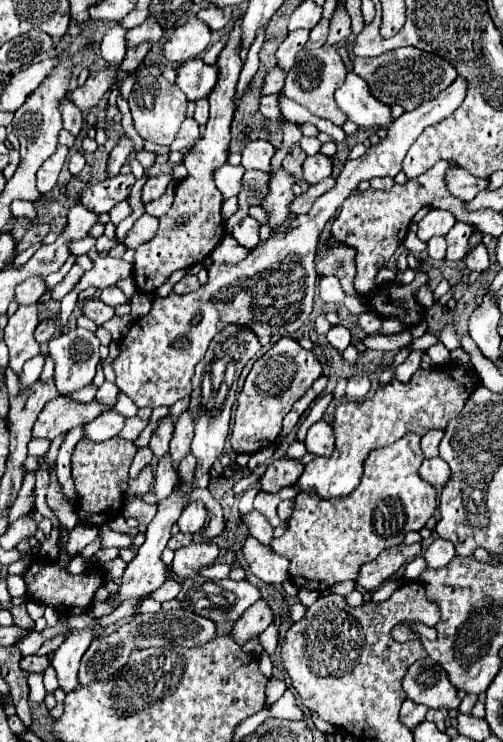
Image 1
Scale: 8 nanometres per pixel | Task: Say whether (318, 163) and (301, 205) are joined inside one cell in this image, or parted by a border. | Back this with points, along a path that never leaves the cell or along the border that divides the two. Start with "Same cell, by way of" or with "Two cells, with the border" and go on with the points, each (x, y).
Two cells, with the border (307, 185), (314, 185), (320, 183), (321, 181), (324, 181), (325, 179), (328, 179), (329, 177), (332, 177)

